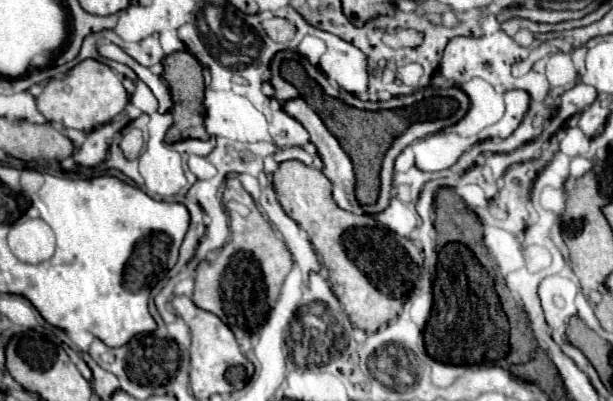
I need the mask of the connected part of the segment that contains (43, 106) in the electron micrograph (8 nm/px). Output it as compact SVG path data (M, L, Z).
M86 59L61 79L53 79L44 87L40 97L36 97L38 111L46 117L46 121L80 131L92 131L98 125L114 119L118 113L124 111L126 103L128 93L122 87L120 77L108 65L94 59Z

